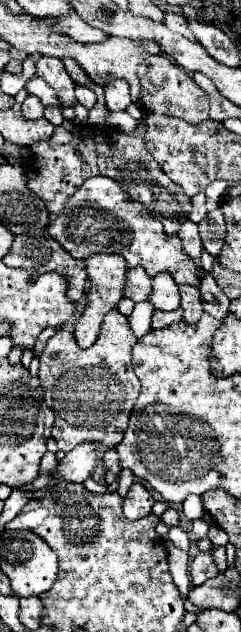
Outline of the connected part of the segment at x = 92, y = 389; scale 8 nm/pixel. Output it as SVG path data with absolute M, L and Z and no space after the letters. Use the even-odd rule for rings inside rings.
M115 310L105 314L101 332L91 348L79 348L71 332L57 330L39 356L39 380L45 388L45 402L55 412L55 420L61 420L65 436L79 440L77 446L83 442L95 444L99 460L123 438L129 414L139 396L141 384L131 366L133 342L137 342L137 338L127 318ZM109 412L113 412L113 416L109 416ZM105 416L109 416L109 420L105 420ZM97 420L101 420L101 424L97 424Z

